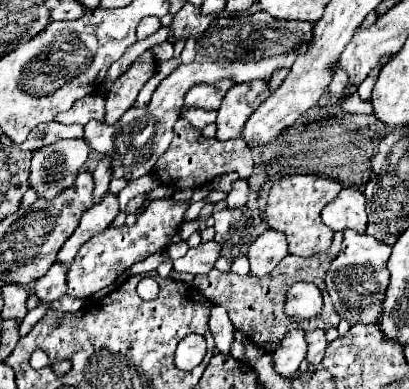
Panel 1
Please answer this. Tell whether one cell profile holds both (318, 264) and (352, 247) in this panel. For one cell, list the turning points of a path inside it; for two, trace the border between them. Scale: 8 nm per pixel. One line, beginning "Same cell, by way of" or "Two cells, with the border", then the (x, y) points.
Two cells, with the border (342, 319), (339, 317), (339, 313), (335, 311), (331, 296), (327, 293), (325, 277), (333, 259), (341, 250), (344, 239), (343, 232)

